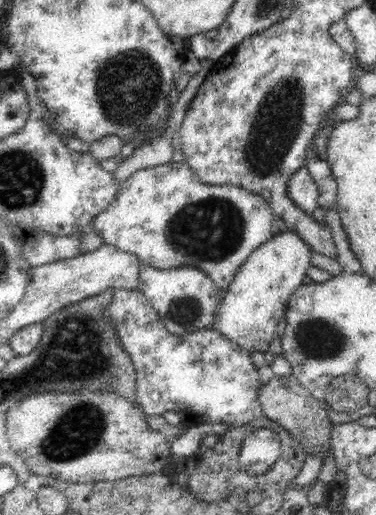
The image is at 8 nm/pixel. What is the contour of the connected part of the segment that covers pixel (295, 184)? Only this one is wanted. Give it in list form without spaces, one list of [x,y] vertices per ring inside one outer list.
[[[307,166],[301,167],[288,181],[288,197],[297,205],[304,213],[310,213],[317,207],[319,196],[318,186],[309,176]]]

